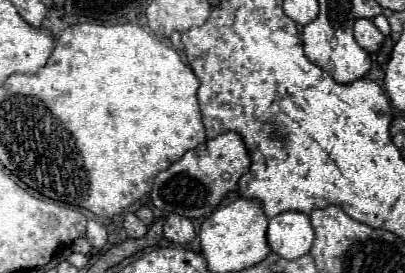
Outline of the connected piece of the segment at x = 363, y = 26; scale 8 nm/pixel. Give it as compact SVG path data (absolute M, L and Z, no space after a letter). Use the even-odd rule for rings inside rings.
M362 18L362 20L358 20L358 22L354 24L354 38L356 38L356 42L358 42L366 52L370 52L370 54L378 52L378 48L380 48L382 42L384 42L384 36L382 36L380 30L374 26L374 22L372 22L372 20L366 20L366 18Z

